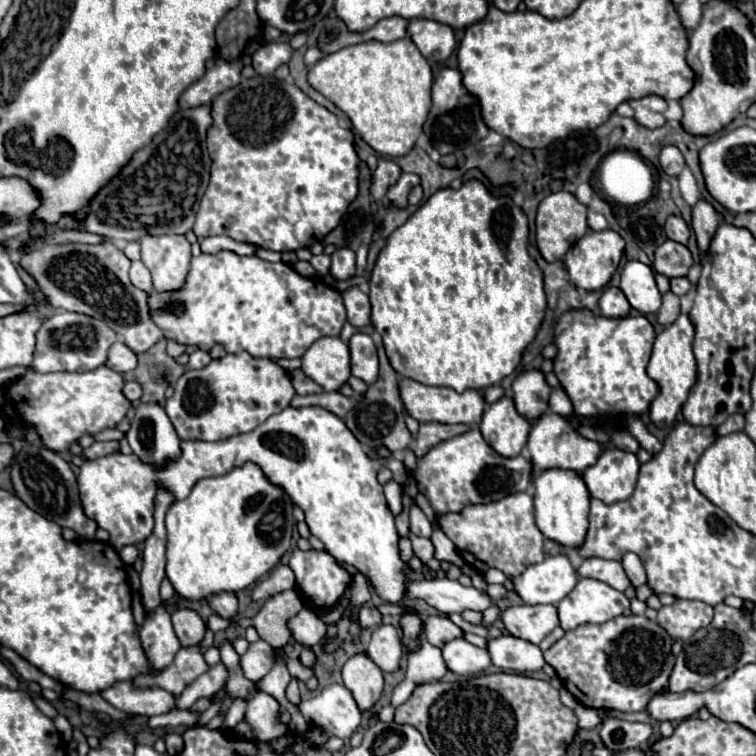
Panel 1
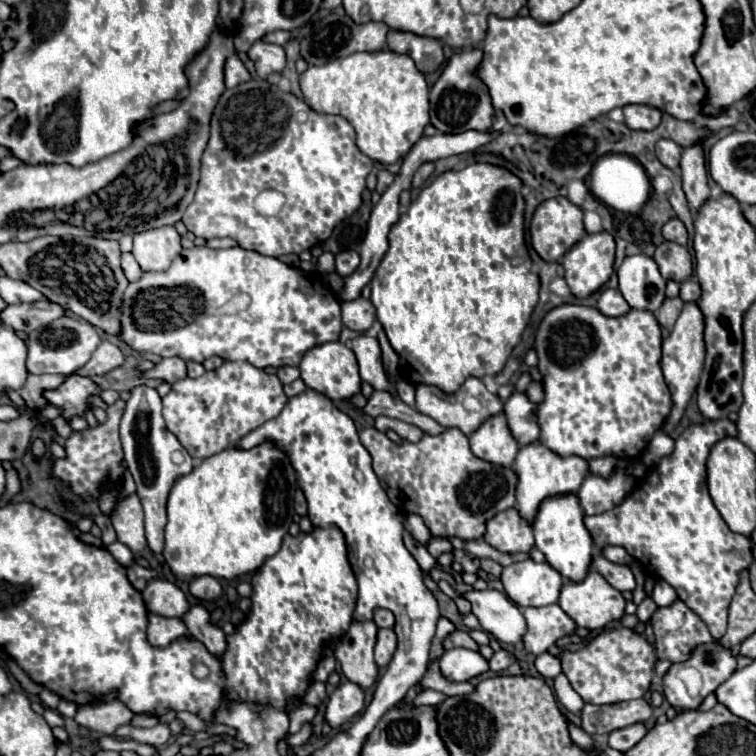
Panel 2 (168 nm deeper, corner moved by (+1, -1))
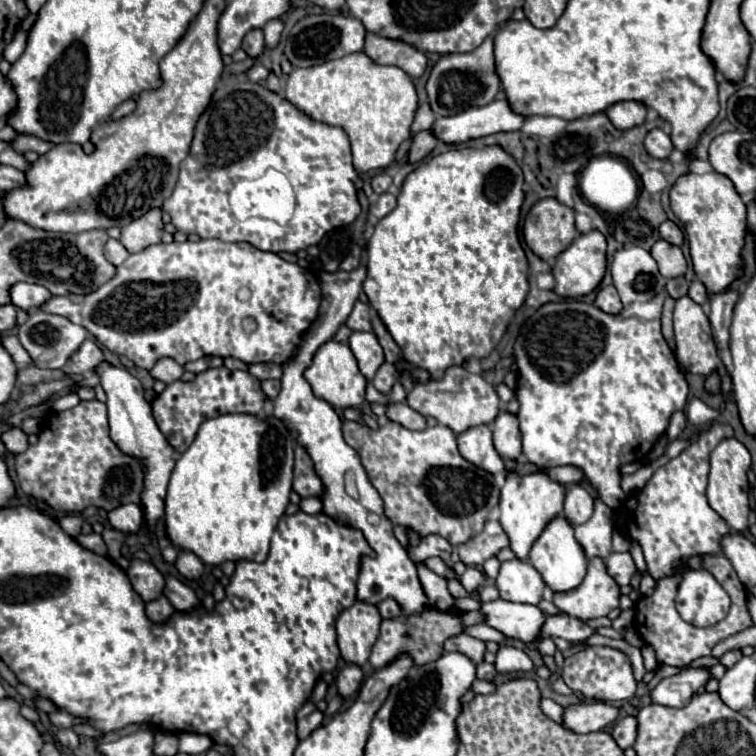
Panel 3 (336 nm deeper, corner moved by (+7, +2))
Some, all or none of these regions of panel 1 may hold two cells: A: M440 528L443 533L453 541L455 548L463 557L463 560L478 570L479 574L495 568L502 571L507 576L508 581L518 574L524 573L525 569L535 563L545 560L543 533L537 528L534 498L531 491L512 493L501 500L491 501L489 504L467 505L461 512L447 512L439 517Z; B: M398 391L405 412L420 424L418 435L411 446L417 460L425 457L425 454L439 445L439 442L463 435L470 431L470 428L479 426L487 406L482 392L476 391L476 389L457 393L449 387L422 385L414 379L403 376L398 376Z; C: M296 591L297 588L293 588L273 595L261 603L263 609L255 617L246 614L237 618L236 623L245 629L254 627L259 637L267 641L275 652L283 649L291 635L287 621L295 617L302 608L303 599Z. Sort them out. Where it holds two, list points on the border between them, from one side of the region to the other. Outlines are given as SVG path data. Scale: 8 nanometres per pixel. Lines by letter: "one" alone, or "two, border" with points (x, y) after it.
A: one
B: two, border (420, 424), (425, 421), (435, 421), (464, 423), (470, 427)
C: one

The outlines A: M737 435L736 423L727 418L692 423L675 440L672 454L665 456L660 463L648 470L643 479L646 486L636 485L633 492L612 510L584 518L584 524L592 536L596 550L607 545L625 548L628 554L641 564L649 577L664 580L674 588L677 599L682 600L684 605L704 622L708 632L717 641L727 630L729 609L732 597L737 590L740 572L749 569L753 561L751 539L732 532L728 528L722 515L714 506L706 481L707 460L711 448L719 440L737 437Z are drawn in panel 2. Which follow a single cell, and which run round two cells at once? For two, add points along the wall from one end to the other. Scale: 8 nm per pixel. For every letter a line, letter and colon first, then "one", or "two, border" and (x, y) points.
A: one

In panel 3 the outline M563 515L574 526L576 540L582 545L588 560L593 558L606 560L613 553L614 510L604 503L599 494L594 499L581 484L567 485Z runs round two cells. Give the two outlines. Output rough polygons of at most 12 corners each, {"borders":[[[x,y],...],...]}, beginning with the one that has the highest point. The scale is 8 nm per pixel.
{"borders":[[[581,484],[567,485],[563,515],[572,526],[593,515],[595,499]],[[597,494],[593,515],[574,526],[588,560],[613,553],[614,510]]]}

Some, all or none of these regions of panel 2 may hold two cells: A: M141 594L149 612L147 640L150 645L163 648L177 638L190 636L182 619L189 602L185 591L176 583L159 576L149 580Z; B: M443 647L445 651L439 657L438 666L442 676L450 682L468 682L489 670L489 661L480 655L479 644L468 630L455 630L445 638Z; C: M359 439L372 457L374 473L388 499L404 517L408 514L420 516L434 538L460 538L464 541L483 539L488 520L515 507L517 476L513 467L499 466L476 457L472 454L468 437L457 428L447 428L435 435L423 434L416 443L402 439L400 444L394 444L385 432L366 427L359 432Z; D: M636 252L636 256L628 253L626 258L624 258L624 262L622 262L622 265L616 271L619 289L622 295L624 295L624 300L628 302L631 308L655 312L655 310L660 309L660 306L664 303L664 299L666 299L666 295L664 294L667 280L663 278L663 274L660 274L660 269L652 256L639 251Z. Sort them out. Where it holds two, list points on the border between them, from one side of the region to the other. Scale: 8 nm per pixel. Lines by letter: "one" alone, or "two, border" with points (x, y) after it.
A: two, border (149, 613), (153, 612), (168, 617), (181, 618)
B: two, border (445, 650), (461, 646), (477, 652)
C: one
D: one

